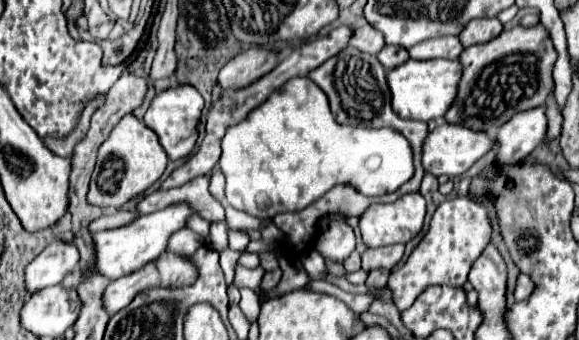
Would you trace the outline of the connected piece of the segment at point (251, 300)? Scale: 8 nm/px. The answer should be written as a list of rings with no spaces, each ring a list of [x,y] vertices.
[[[240,287],[240,309],[242,313],[246,315],[246,319],[250,323],[254,323],[258,319],[258,313],[260,313],[260,299],[258,299],[258,293],[254,289],[248,289],[248,287]]]

